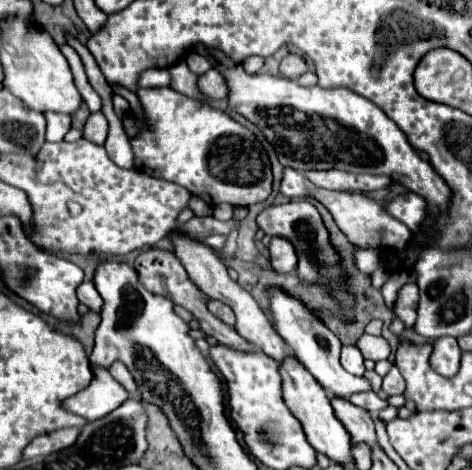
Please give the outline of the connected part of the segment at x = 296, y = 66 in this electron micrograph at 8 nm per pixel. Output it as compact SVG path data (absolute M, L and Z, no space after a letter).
M286 55L286 57L282 59L282 63L280 63L280 73L282 73L284 77L288 77L288 79L298 79L298 77L304 75L306 71L308 71L308 67L306 67L304 59L298 57L298 55Z

